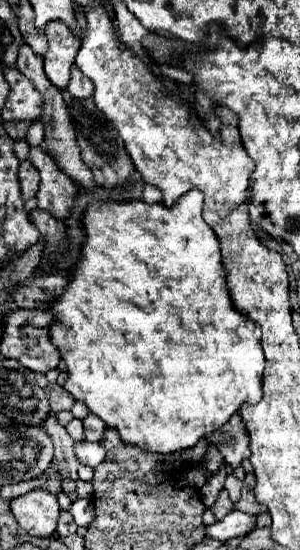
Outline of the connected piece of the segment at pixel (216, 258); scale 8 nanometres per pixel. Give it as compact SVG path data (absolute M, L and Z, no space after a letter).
M188 191L176 205L166 207L162 203L148 205L144 201L128 203L92 203L84 217L86 243L82 249L82 259L72 269L70 283L64 289L62 297L52 303L52 313L56 317L50 335L52 343L60 349L62 359L68 365L68 381L64 389L78 401L84 401L90 413L98 415L108 427L114 427L120 439L128 445L136 445L144 451L170 455L182 449L194 447L200 439L206 439L212 431L222 427L244 403L258 403L262 397L262 371L264 371L264 353L260 345L260 327L250 317L244 317L236 311L230 291L226 285L226 269L222 265L220 243L216 233L202 219L202 199L200 191Z

